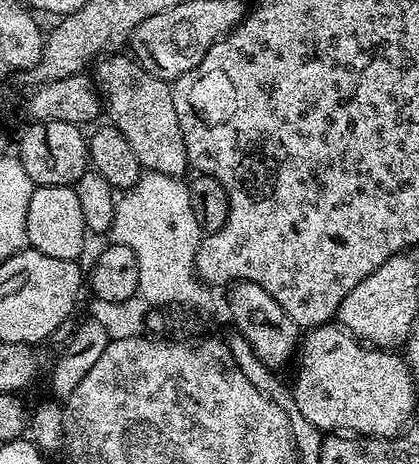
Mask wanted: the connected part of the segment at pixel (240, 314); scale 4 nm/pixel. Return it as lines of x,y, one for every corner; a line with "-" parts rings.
237,282
230,287
231,295
227,298
227,310
231,313
231,322
235,325
234,333
248,341
249,348
261,364
271,370
278,371
287,361
294,359
297,347
301,342
301,327
261,288
261,284
252,282

